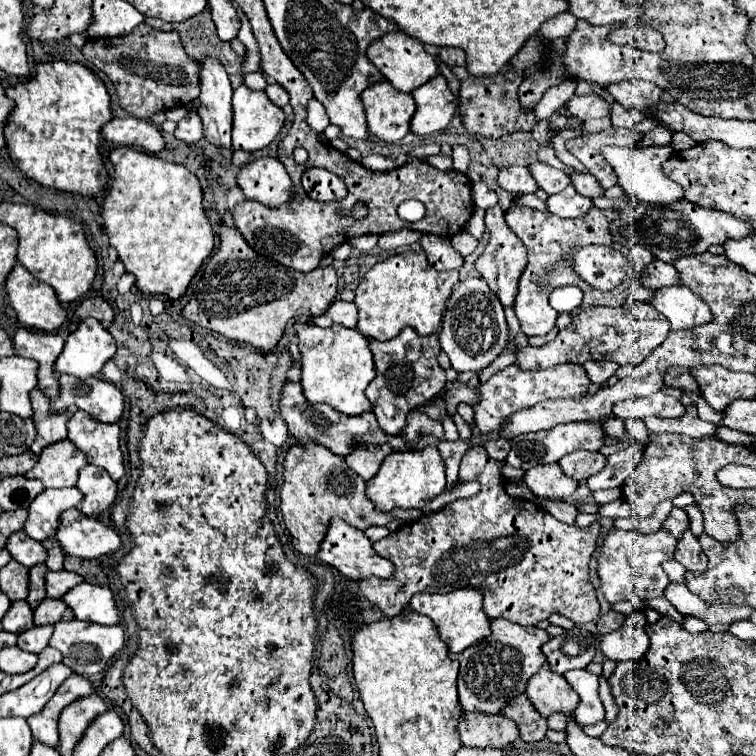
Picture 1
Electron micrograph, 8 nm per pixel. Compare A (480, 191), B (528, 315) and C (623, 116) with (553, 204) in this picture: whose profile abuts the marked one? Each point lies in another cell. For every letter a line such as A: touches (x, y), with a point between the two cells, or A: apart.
A: apart
B: touches (568, 218)
C: apart

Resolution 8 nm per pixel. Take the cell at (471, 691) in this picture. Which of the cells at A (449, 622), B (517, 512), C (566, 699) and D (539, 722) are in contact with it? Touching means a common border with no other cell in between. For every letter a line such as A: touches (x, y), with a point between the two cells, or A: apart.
A: touches (476, 641)
B: touches (512, 621)
C: touches (532, 675)
D: touches (510, 699)

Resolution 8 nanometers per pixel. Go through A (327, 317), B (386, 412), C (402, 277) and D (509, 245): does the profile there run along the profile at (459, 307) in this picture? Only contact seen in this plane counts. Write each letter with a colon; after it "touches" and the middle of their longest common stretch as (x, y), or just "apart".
A: apart
B: touches (439, 342)
C: touches (450, 295)
D: touches (492, 290)

